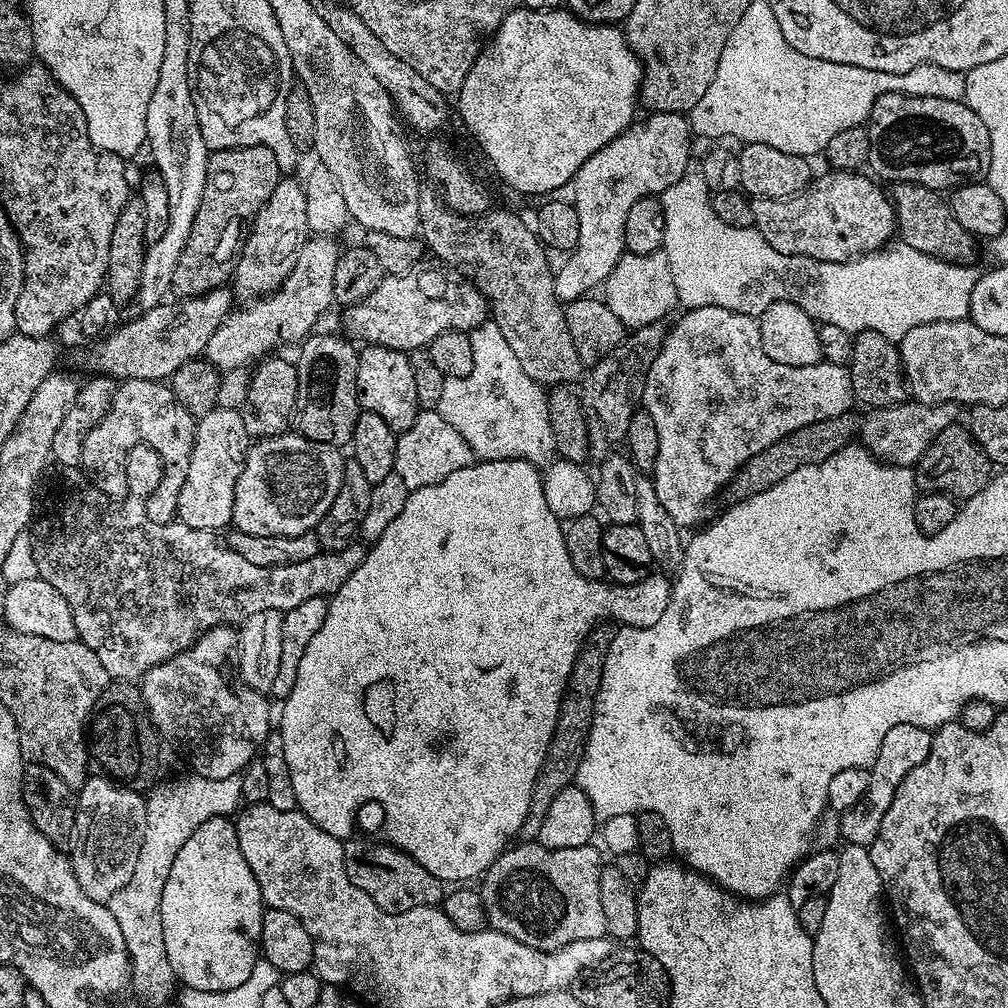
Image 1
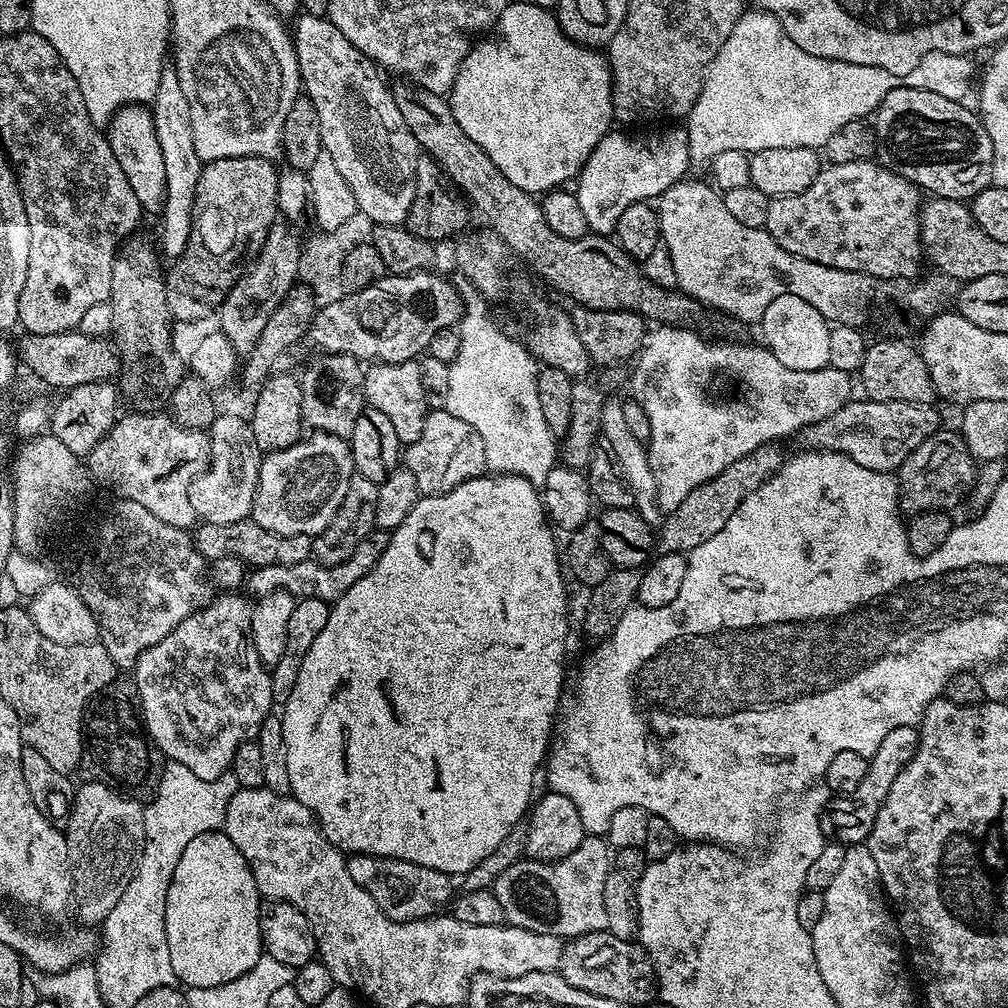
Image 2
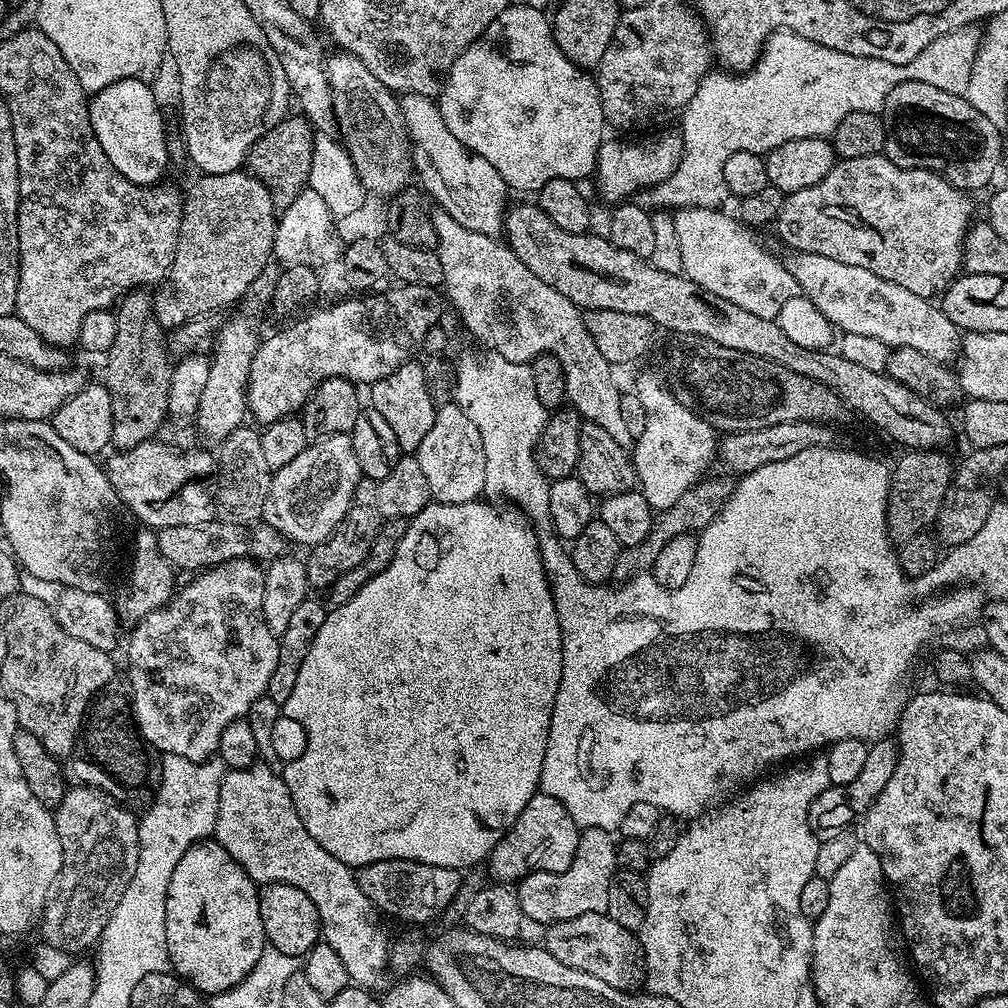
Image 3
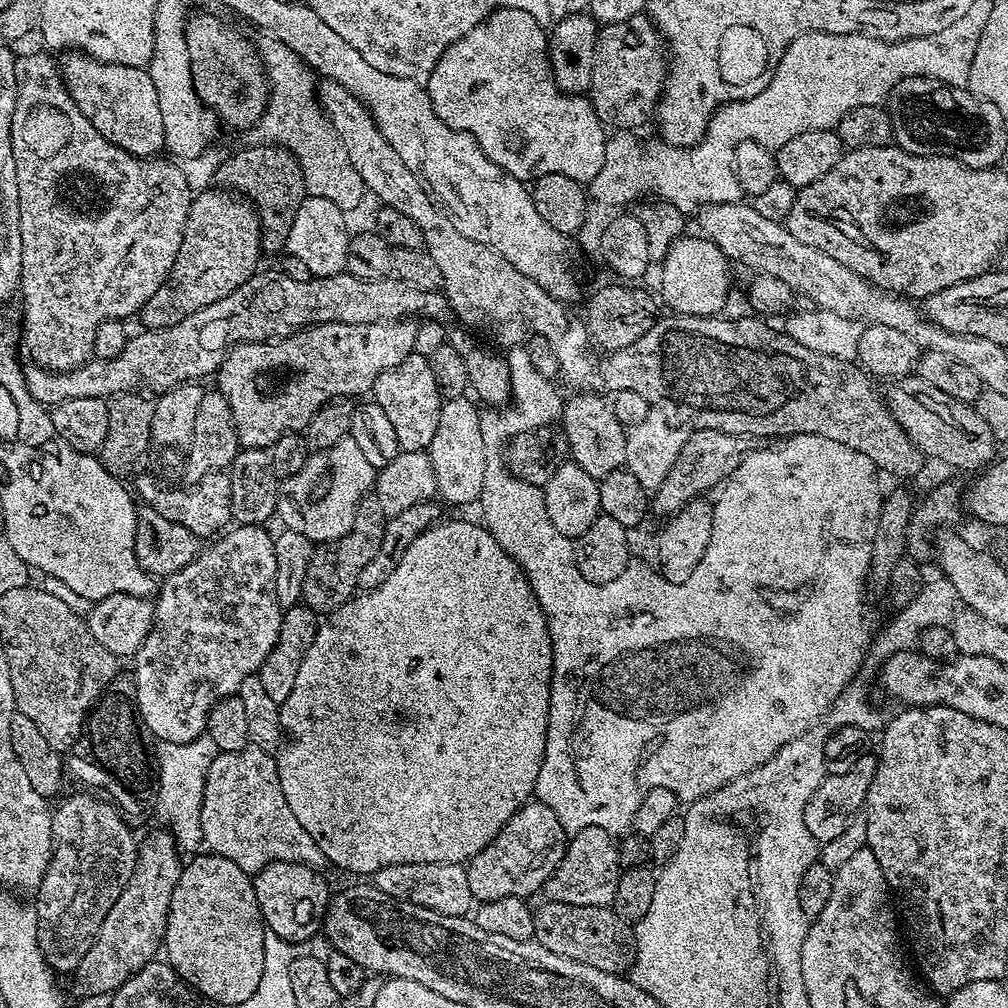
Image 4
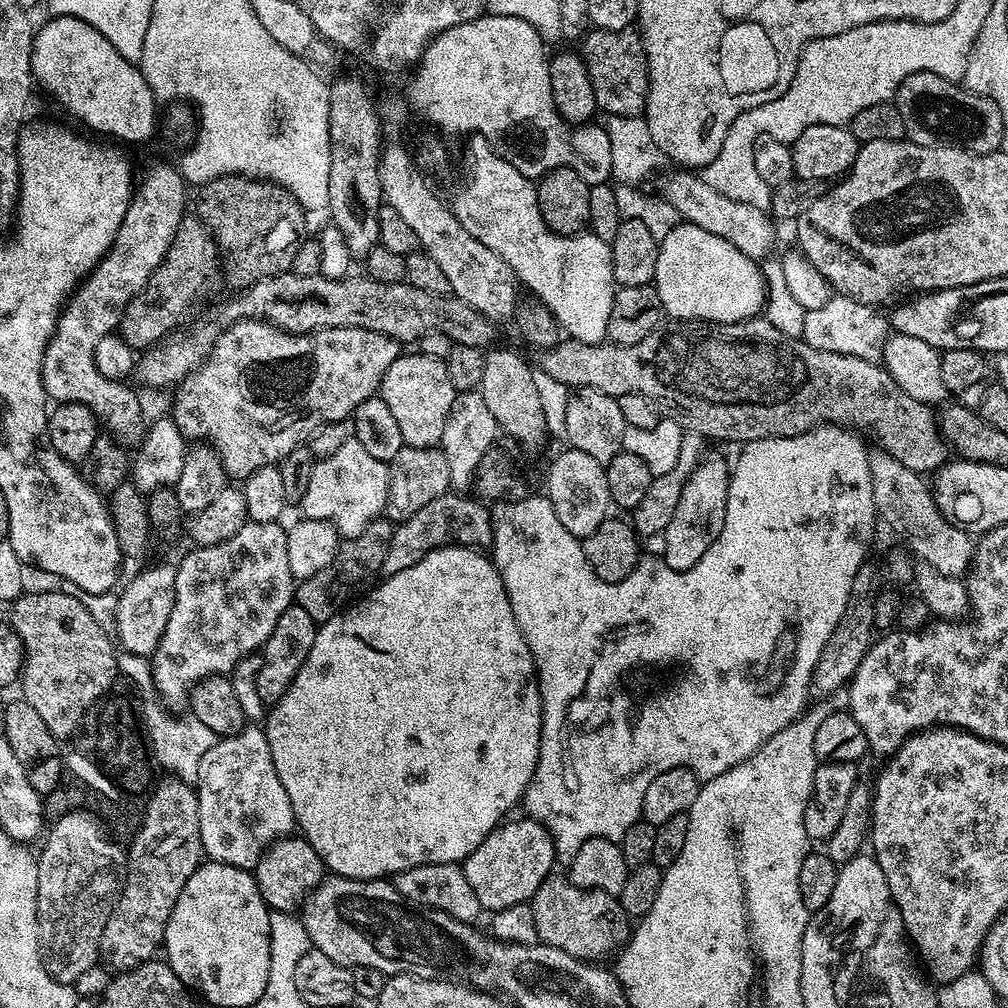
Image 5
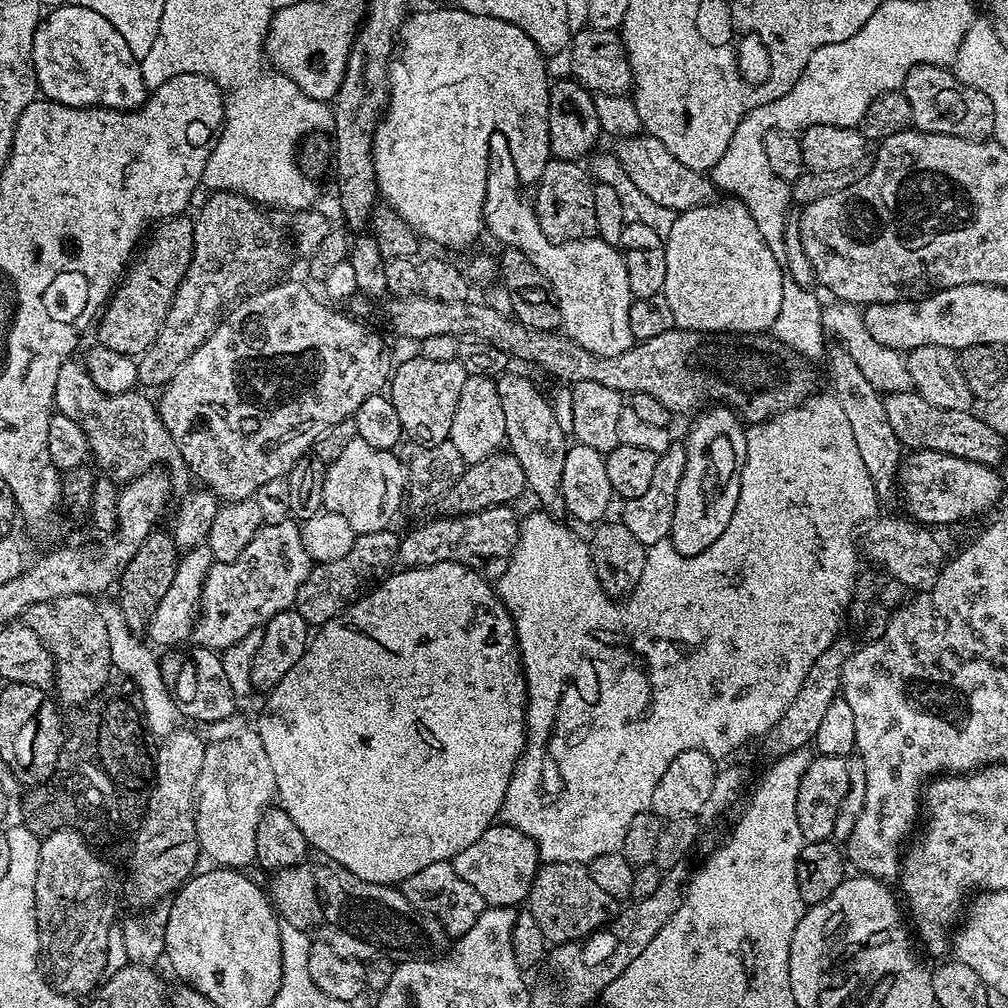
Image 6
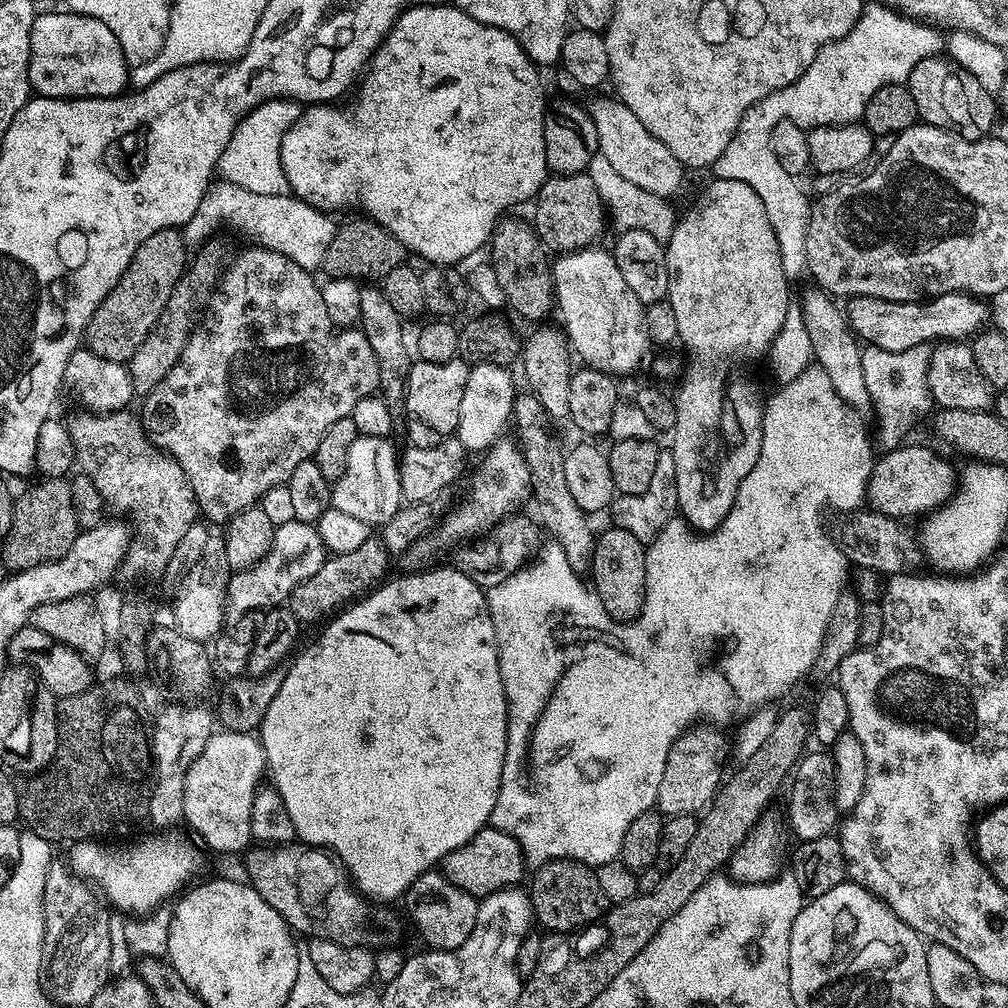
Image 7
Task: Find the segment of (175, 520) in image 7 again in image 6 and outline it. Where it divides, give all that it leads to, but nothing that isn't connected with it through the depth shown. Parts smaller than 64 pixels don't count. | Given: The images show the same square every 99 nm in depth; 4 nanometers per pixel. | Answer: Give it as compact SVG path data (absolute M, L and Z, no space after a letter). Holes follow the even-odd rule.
M69 358L58 370L58 382L54 382L54 408L59 415L82 426L91 459L96 459L95 467L100 467L99 471L116 481L117 485L123 486L142 473L163 466L172 479L173 489L187 489L190 481L188 464L182 458L170 430L166 430L160 421L157 405L153 401L151 404L143 394L140 390L106 394L94 386L94 378L90 378L79 359Z

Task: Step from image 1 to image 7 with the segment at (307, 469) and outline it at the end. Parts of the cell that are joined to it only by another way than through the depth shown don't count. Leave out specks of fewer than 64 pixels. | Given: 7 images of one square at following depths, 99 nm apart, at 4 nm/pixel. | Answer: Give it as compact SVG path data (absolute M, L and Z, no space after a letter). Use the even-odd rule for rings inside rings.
M359 435L346 454L346 466L342 474L331 485L331 507L342 510L342 514L351 514L370 526L383 526L394 518L402 506L400 494L400 465L397 449L392 449L391 439L370 438Z

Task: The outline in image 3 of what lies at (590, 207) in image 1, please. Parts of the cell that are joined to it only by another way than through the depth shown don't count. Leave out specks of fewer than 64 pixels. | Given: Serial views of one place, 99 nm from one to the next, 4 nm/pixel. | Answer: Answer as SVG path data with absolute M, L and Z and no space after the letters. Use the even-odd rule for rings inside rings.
M675 131L664 132L661 136L644 134L641 140L605 139L598 150L594 181L600 187L600 194L611 202L624 202L635 197L637 192L655 188L675 170L680 156L684 153L683 139Z

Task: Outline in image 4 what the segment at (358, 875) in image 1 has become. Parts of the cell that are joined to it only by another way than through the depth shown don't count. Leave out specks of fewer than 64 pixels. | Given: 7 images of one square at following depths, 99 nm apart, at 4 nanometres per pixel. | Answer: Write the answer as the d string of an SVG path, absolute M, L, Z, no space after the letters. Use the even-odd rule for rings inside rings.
M402 862L394 866L382 866L372 873L370 882L382 894L434 910L447 916L468 916L473 911L474 901L470 894L470 878L464 864L443 864L442 862Z

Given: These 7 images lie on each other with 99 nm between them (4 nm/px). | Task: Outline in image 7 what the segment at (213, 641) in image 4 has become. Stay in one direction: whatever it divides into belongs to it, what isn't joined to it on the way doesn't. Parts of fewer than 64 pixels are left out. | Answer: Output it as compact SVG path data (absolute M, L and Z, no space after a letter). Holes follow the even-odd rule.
M301 520L275 525L272 529L272 541L268 543L264 556L249 568L241 568L231 573L228 588L226 584L227 611L259 613L261 610L281 607L294 590L294 586L318 574L325 559L326 549L313 525Z

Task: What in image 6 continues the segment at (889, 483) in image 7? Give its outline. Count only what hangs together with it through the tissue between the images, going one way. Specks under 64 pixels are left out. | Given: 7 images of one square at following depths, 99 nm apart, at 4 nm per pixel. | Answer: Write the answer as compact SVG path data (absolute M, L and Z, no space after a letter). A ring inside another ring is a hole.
M934 450L909 451L898 473L900 496L908 506L907 515L921 525L932 526L928 524L956 524L983 512L991 513L1001 503L1000 495L1004 492L1004 484L996 471L995 467Z

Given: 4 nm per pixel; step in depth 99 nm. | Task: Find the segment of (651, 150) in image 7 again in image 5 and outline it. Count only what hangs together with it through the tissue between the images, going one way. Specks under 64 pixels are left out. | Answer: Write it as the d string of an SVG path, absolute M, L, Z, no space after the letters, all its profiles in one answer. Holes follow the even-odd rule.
M672 171L676 172L670 173L661 182L658 192L666 202L670 202L670 206L678 210L681 221L702 226L702 230L710 230L710 234L718 234L720 238L734 242L734 246L738 246L738 250L742 250L742 254L752 260L763 261L763 256L771 250L772 243L776 240L776 232L772 229L773 221L765 209L755 208L746 202L734 202L734 198L718 194L718 190L714 190L714 186L710 186L710 182L706 182L703 175L695 171Z

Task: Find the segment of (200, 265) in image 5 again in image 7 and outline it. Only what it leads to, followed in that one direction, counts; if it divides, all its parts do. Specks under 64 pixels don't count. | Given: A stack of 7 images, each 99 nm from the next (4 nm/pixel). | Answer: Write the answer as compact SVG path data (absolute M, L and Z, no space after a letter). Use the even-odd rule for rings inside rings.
M175 228L158 230L158 234L150 234L150 238L146 238L146 242L142 242L142 246L138 246L130 266L126 266L126 270L122 274L122 278L118 278L114 290L110 290L110 294L106 294L106 298L102 298L98 310L94 310L94 314L90 318L86 333L86 347L91 352L110 362L118 362L122 365L127 365L128 360L134 358L134 350L138 350L138 346L142 346L142 342L146 342L146 334L150 334L150 330L154 330L178 278L184 273L186 267L184 250L186 251L185 239Z

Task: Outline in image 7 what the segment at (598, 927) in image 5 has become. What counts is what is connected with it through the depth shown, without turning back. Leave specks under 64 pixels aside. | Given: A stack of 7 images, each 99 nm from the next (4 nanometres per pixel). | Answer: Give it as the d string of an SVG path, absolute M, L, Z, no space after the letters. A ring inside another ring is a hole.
M547 860L532 876L532 915L541 929L552 934L571 934L597 923L605 915L606 901L595 871L577 860Z

